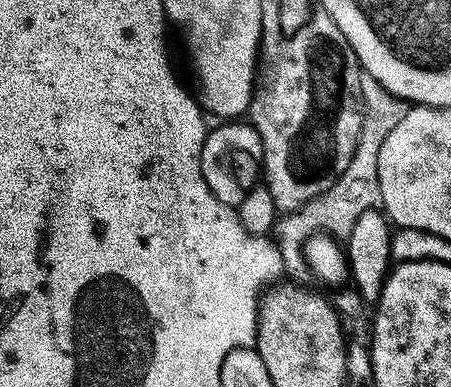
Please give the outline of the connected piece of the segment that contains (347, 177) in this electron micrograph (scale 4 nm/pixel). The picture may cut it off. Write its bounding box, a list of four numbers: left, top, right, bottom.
[277,74,408,284]

